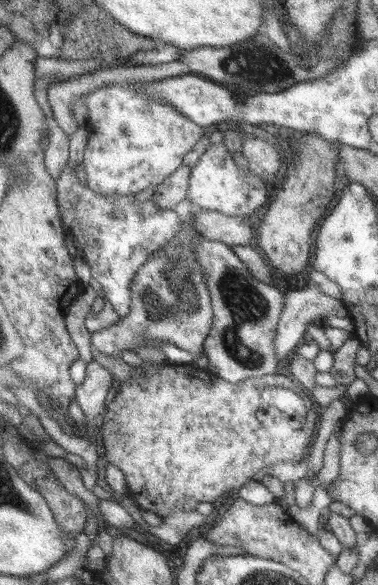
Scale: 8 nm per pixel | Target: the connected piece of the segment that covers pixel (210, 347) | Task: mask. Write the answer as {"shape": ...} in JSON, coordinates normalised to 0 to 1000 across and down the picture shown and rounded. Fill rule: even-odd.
{"shape":[[[532,405],[519,422],[519,443],[526,443],[529,462],[540,465],[540,477],[548,477],[553,496],[558,496],[566,547],[561,566],[540,583],[537,607],[548,610],[558,626],[569,627],[569,641],[603,650],[606,655],[635,655],[648,648],[728,639],[735,610],[722,581],[730,574],[738,538],[749,532],[754,501],[730,489],[712,489],[698,480],[683,479],[603,417]]]}

